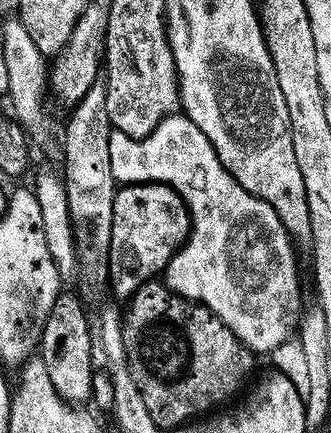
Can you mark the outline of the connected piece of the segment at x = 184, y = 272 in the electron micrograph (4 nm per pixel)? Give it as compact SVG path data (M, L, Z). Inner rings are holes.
M174 114L163 118L159 126L150 136L144 136L141 140L130 140L128 138L120 141L122 144L116 145L115 152L111 158L111 172L120 185L161 183L168 184L179 193L185 200L185 205L189 208L190 230L184 244L182 244L173 259L164 270L164 283L178 296L185 297L199 304L204 304L209 311L213 312L221 319L229 329L236 334L245 347L254 354L269 352L272 348L277 348L289 336L289 331L296 329L299 324L299 307L297 308L297 272L291 265L296 262L297 256L293 253L294 241L288 235L279 234L279 221L275 210L265 200L251 198L249 192L233 175L228 172L218 162L215 150L211 142L191 122L184 114ZM249 215L249 220L253 220L253 236L271 236L273 246L277 250L277 265L269 270L269 284L263 290L257 292L243 292L239 286L255 286L249 280L241 278L235 274L231 268L229 256L227 256L227 236L231 236L231 230Z

